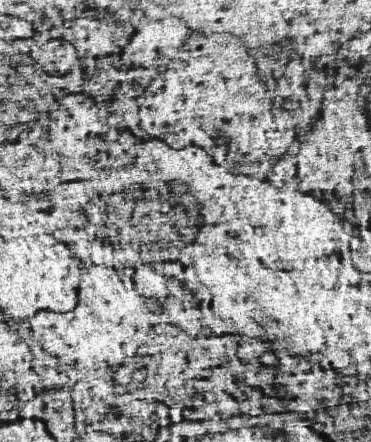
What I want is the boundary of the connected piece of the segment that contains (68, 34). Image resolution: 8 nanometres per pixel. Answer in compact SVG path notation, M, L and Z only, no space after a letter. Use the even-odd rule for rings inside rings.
M89 17L63 19L63 23L55 25L55 27L49 27L49 29L43 29L43 31L37 35L37 39L35 39L35 49L29 53L29 57L31 57L31 61L33 61L35 65L37 65L37 49L39 49L43 43L51 41L51 39L65 39L65 41L73 43L75 49L77 49L79 63L77 63L77 67L71 69L71 73L67 73L67 75L63 75L63 77L53 77L53 75L49 75L49 73L45 73L45 71L41 71L39 77L41 77L47 85L51 85L51 87L55 87L55 89L69 89L69 91L71 91L71 89L79 89L79 87L93 75L93 71L97 69L97 59L103 57L103 55L109 51L109 47L111 47L111 35L109 35L105 23L95 21L95 19L89 19Z

